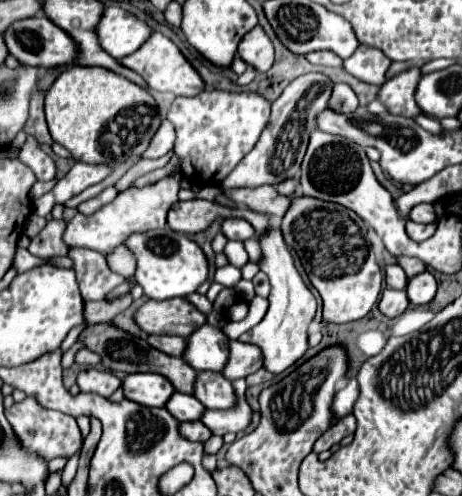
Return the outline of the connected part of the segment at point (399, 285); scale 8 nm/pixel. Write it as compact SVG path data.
M387 265L385 267L385 283L391 289L405 291L407 289L407 275L399 265Z

